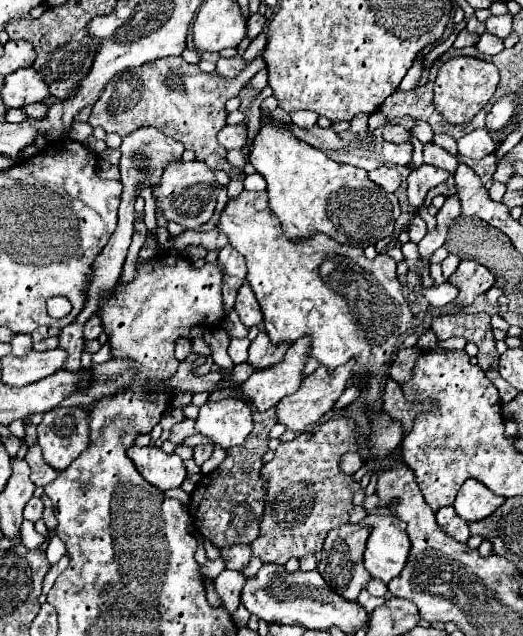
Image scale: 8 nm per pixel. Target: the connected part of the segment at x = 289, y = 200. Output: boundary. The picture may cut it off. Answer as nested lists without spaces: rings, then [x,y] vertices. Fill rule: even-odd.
[[[262,122],[254,138],[250,162],[266,178],[270,208],[290,240],[306,240],[322,232],[336,238],[338,244],[366,248],[394,232],[400,216],[398,198],[372,184],[366,170],[338,164],[324,152],[298,140],[284,122]]]

